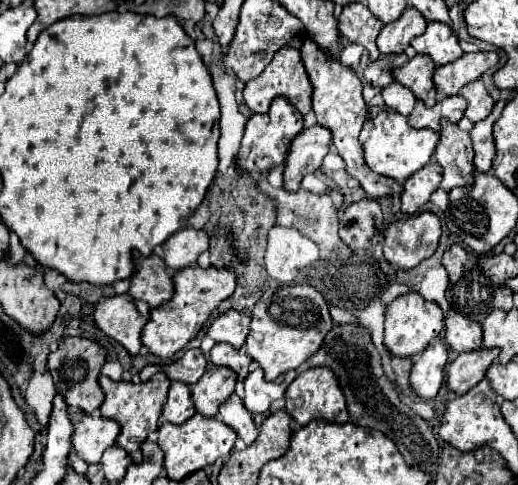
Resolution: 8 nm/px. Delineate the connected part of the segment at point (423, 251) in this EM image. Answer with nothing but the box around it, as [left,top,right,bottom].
[384,212,440,270]

